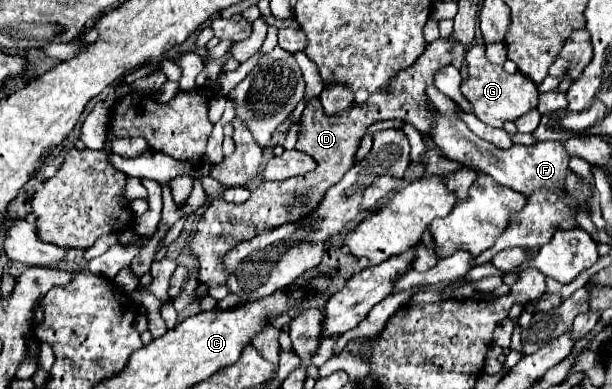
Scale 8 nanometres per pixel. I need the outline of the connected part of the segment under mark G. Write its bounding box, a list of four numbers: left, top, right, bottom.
[461,45,539,127]

